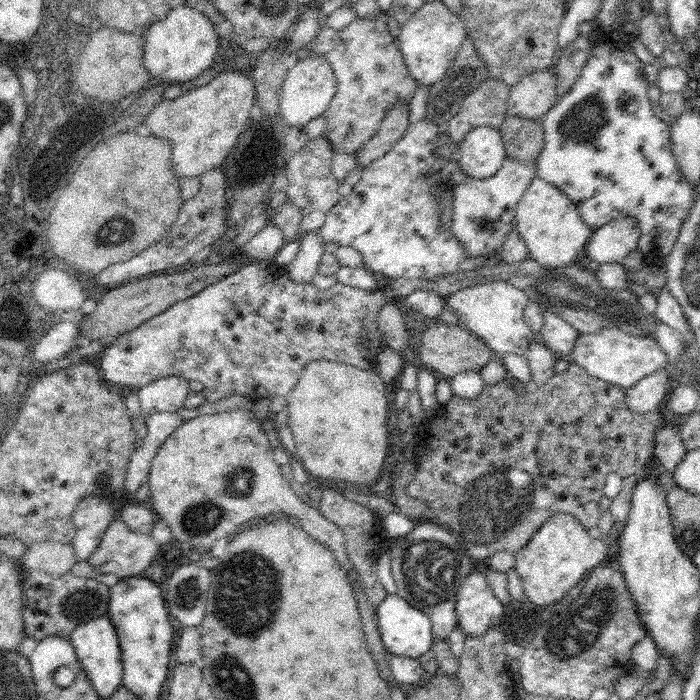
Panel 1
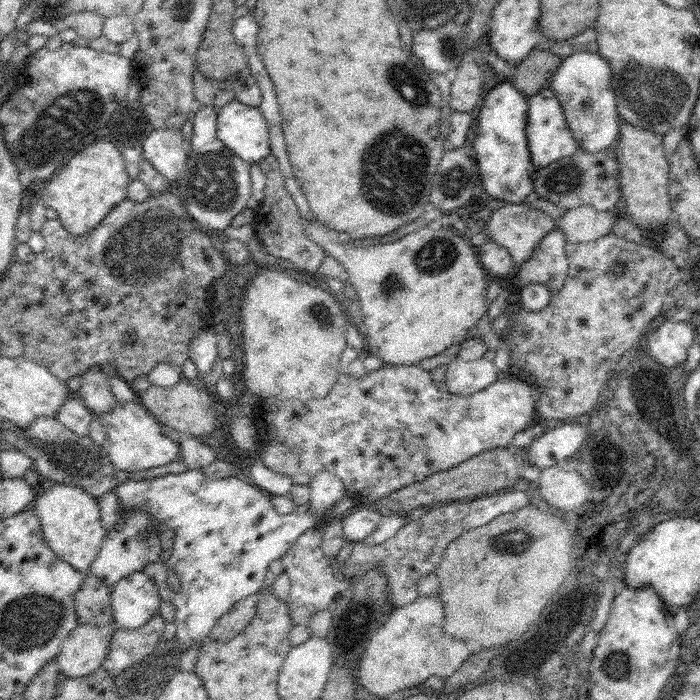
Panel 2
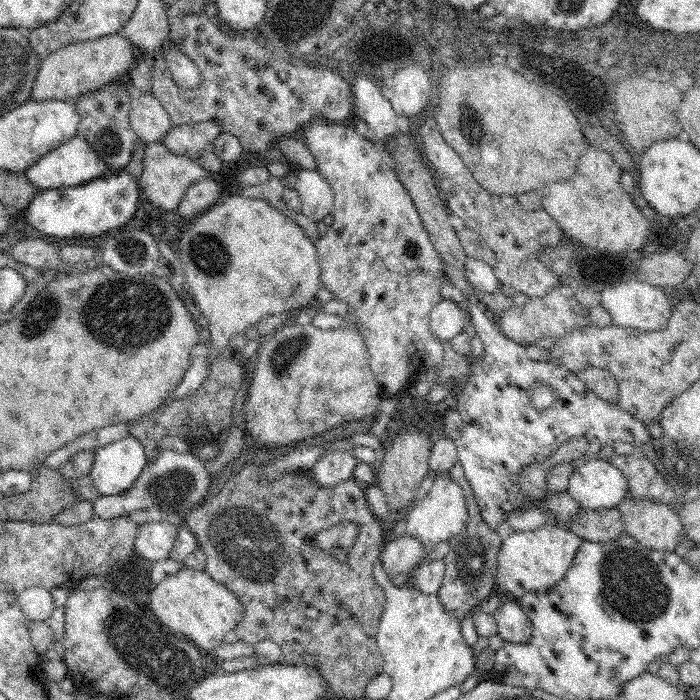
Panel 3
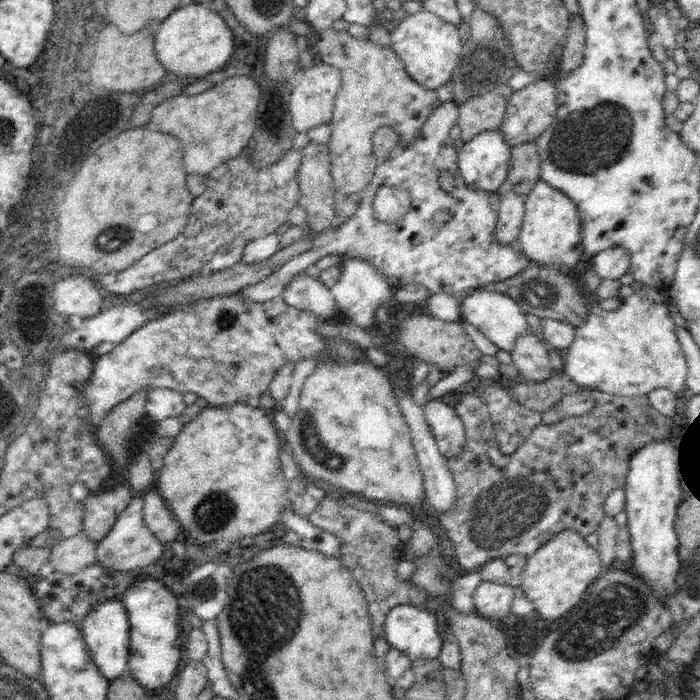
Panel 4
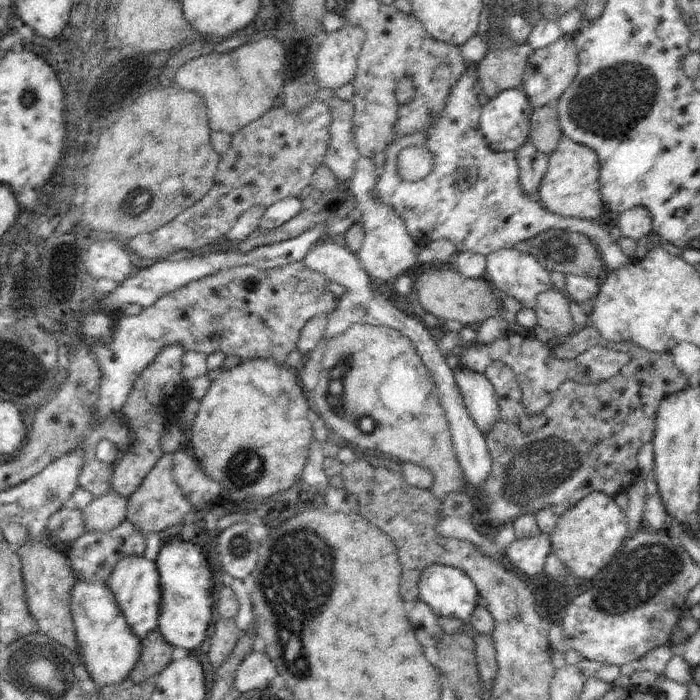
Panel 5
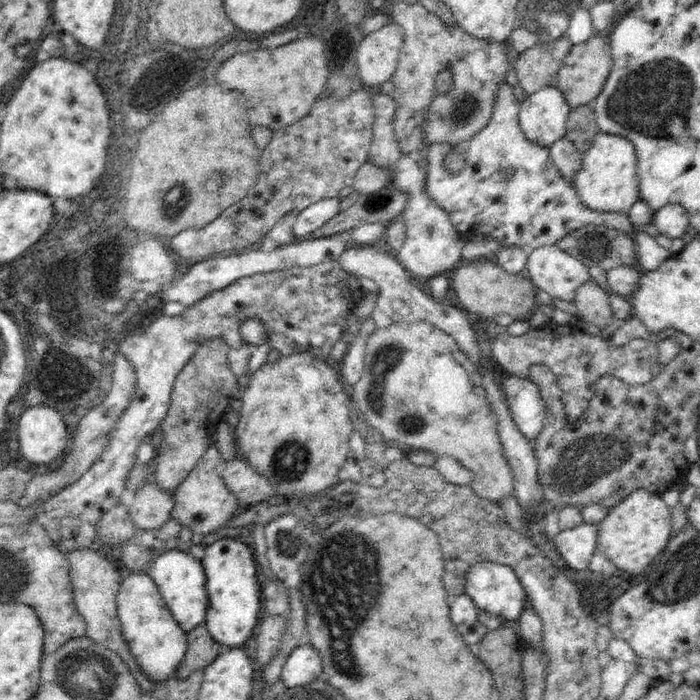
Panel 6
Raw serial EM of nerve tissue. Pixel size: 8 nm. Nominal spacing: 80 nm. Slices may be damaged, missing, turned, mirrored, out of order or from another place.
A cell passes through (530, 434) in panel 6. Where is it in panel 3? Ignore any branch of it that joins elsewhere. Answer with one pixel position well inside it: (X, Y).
(333, 468)

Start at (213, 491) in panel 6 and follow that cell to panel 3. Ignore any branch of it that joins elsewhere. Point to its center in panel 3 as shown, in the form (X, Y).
(166, 177)

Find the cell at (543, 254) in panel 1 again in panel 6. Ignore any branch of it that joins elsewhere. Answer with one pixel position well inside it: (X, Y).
(609, 182)

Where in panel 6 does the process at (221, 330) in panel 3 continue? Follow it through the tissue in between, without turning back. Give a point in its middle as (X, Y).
(294, 428)

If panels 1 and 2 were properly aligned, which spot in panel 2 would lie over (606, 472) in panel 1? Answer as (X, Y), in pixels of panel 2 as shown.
(32, 271)

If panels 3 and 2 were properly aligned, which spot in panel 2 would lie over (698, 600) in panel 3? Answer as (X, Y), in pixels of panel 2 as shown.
(4, 680)

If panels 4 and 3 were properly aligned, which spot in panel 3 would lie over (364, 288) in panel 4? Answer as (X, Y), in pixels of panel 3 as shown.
(455, 379)

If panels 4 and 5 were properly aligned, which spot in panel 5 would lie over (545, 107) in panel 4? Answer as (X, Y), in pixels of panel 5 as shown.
(569, 66)

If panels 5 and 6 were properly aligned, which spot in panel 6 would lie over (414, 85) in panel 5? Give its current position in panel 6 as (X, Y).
(452, 84)

